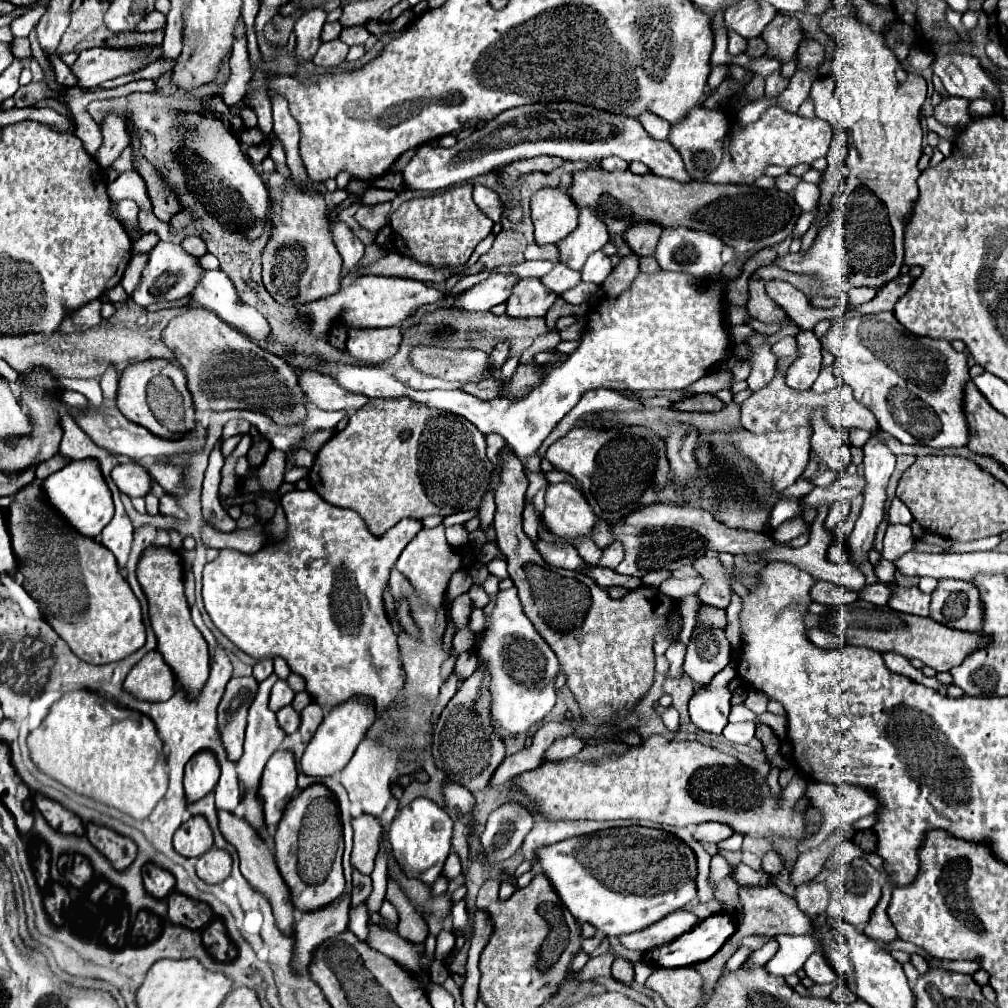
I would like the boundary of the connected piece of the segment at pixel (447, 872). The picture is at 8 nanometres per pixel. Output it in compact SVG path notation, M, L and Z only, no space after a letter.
M450 852L448 860L446 860L446 864L444 864L444 870L442 870L442 874L444 874L448 880L452 880L454 876L458 876L458 874L460 874L460 870L462 870L460 856L458 856L456 852Z

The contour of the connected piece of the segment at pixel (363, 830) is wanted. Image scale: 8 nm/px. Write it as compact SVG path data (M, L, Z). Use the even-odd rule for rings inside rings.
M374 816L354 818L352 826L354 826L352 866L358 868L362 874L370 874L374 870L374 862L380 852L382 826Z

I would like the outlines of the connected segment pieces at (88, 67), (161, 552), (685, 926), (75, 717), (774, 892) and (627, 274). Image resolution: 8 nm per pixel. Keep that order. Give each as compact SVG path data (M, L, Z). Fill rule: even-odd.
M162 46L148 48L148 52L136 52L136 48L88 48L82 50L72 72L78 78L78 86L92 88L106 80L132 74L148 66L162 56Z
M150 546L138 560L136 576L148 600L150 624L158 638L158 650L174 670L178 686L186 688L190 696L198 696L210 672L210 654L204 636L190 618L190 608L184 596L184 560L168 546Z
M676 910L640 932L620 936L620 942L630 950L648 952L648 948L660 948L660 944L670 944L672 940L676 940L676 936L690 932L698 922L698 916L694 916L692 912Z
M66 692L58 702L52 704L44 722L28 736L30 756L44 774L78 794L96 798L98 802L114 806L138 820L146 818L168 790L168 762L162 746L164 744L158 738L156 726L148 716L112 704L112 700L104 700L94 692Z
M746 886L740 888L740 902L744 908L742 924L738 926L736 934L732 936L732 944L738 948L740 940L752 934L762 934L768 938L774 938L778 934L790 934L790 936L800 936L800 934L814 934L818 932L818 922L810 916L806 916L794 898L786 896L780 892L776 886Z
M636 254L622 256L620 264L614 266L610 276L602 282L602 290L608 296L618 296L620 290L624 292L630 286L630 282L636 278L636 274L638 274L638 256Z

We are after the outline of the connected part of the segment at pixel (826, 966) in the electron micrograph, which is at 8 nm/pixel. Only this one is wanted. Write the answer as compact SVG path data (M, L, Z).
M822 950L814 952L814 954L806 960L806 964L804 964L804 972L806 972L806 976L808 976L810 980L814 980L816 984L834 982L834 980L838 978L836 970L832 968L830 960L824 956Z

